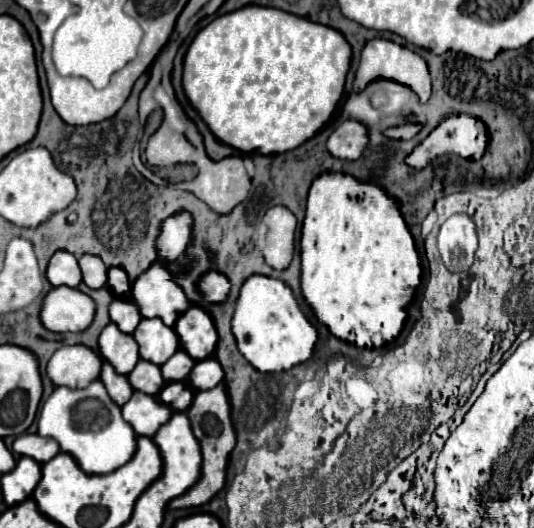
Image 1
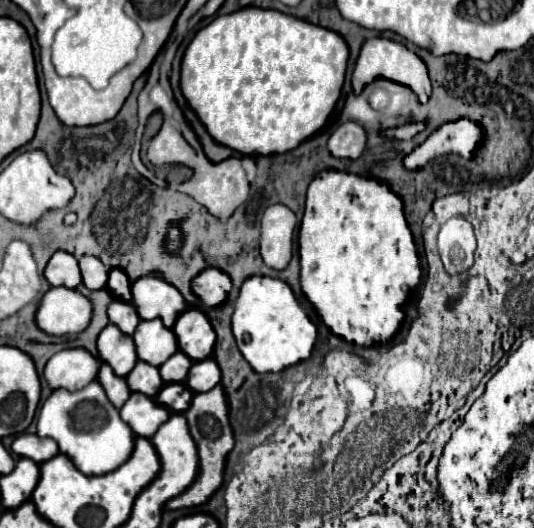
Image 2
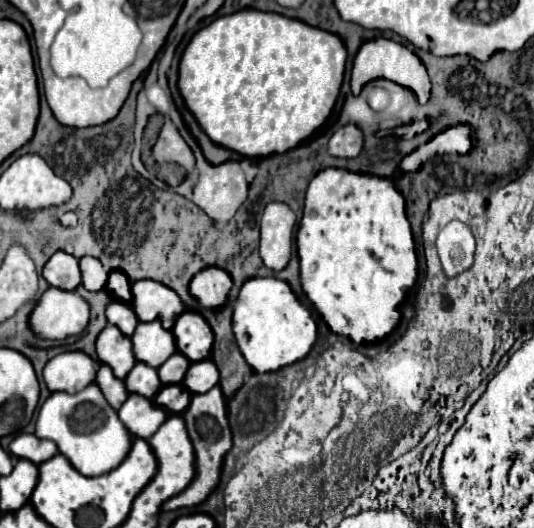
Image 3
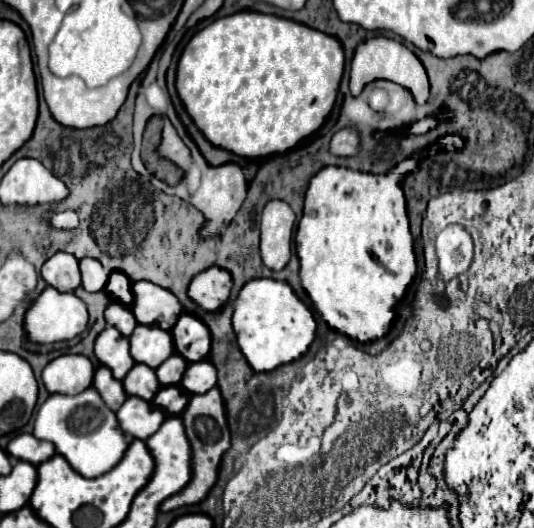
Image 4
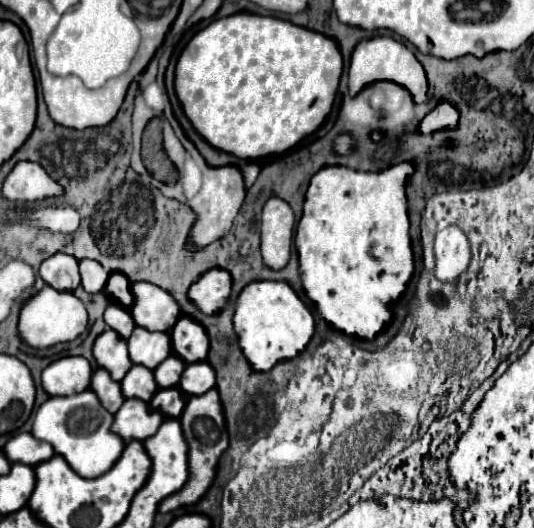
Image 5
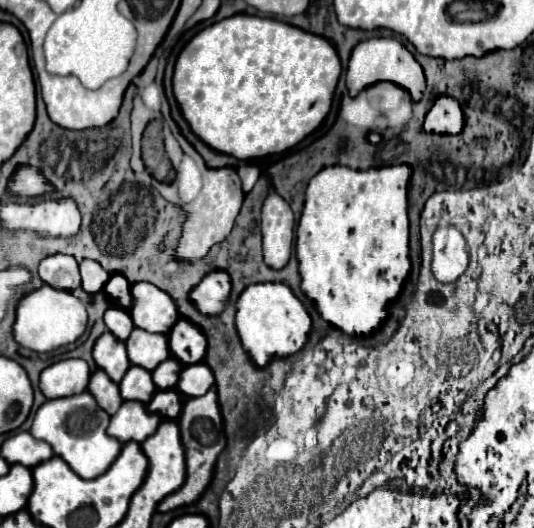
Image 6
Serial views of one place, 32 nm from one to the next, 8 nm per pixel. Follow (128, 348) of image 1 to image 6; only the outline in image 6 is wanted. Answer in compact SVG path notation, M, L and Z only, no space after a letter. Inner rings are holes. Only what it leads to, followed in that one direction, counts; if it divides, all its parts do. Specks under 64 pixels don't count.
M108 330L94 344L94 360L112 378L112 382L120 382L130 368L126 344L116 340L116 336L112 336Z

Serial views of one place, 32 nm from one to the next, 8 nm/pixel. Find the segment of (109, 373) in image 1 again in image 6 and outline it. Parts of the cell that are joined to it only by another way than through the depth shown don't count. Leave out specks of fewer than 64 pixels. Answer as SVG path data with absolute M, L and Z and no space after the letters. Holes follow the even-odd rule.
M96 370L96 374L92 374L90 384L88 384L88 392L96 398L98 406L104 408L110 416L116 414L116 410L124 402L124 400L120 400L118 384L114 384L104 370Z

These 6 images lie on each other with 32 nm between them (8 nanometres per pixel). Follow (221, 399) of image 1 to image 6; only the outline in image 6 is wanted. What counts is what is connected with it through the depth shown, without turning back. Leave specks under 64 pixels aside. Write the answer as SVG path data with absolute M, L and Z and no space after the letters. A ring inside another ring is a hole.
M210 388L204 396L186 400L186 404L184 404L184 408L180 412L180 418L178 418L178 426L180 426L186 456L188 456L188 476L186 476L186 482L182 484L180 490L172 492L172 496L166 496L160 502L160 506L158 506L160 512L170 512L170 510L176 510L178 506L186 506L186 504L196 502L200 498L200 494L206 490L206 486L210 484L210 480L212 480L216 458L226 446L224 422L222 422L222 416L220 416L216 388Z

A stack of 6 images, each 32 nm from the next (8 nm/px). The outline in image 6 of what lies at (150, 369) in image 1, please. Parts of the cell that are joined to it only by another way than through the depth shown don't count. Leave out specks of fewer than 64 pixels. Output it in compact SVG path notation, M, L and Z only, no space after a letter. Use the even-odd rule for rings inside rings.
M132 366L120 382L120 394L124 400L138 400L148 404L156 392L156 384L152 380L152 372L140 366Z

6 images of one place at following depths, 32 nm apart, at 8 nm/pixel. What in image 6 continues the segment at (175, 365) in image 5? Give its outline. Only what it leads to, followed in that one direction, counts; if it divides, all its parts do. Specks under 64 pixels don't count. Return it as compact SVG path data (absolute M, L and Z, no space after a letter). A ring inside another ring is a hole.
M170 356L168 360L164 360L164 362L152 372L154 384L156 384L160 390L170 390L170 388L174 388L174 386L176 386L176 380L178 380L178 376L180 376L180 368L182 368L180 360L176 360L176 358Z

